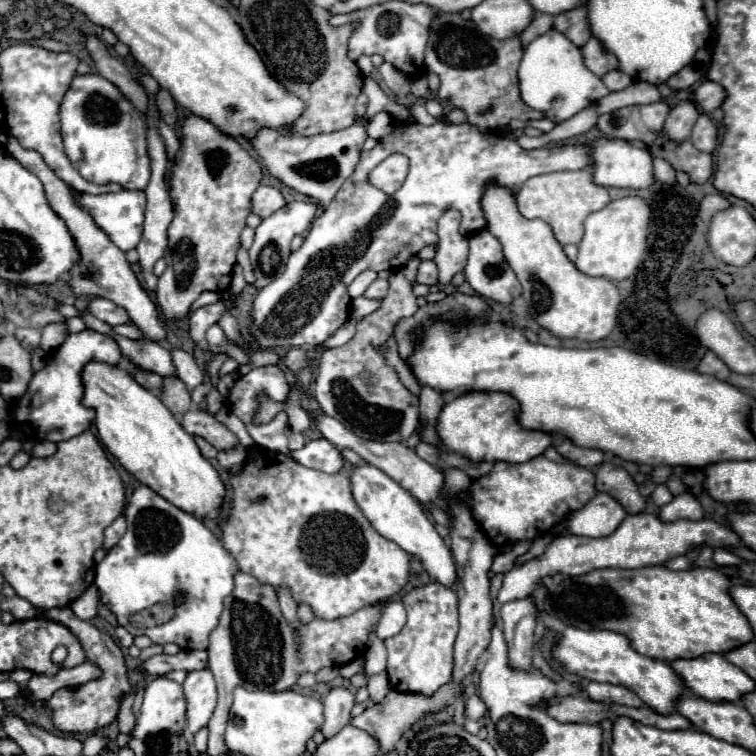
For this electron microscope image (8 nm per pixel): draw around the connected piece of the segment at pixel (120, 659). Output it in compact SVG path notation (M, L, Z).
M64 607L64 609L48 609L42 617L66 625L80 639L88 661L96 663L102 669L100 679L88 681L84 685L76 685L74 689L72 687L58 689L50 697L50 703L46 701L46 705L52 711L52 723L54 723L56 729L66 731L66 733L94 733L96 729L100 729L100 727L104 727L104 725L114 721L122 697L130 691L130 683L128 683L128 677L126 677L124 655L122 655L120 647L114 643L114 639L108 633L102 633L94 625L90 625L88 621L78 619L68 607Z

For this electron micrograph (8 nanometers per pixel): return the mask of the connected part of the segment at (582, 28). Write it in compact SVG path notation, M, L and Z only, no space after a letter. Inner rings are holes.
M576 7L576 9L570 9L568 13L554 15L552 27L562 35L566 35L578 47L582 47L592 37L586 21L586 7Z

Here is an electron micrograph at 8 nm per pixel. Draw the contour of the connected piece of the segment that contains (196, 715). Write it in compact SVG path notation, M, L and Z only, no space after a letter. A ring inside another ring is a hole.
M210 669L188 673L182 683L186 697L186 731L188 735L196 735L202 727L208 725L212 711L216 707L216 683Z

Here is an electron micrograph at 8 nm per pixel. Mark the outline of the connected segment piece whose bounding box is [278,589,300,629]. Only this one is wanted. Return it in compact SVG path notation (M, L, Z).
M280 589L278 601L280 601L280 611L284 613L284 619L290 623L290 627L298 629L298 627L300 627L300 619L298 619L298 615L296 615L296 607L298 607L298 605L296 605L296 601L290 597L288 589Z

